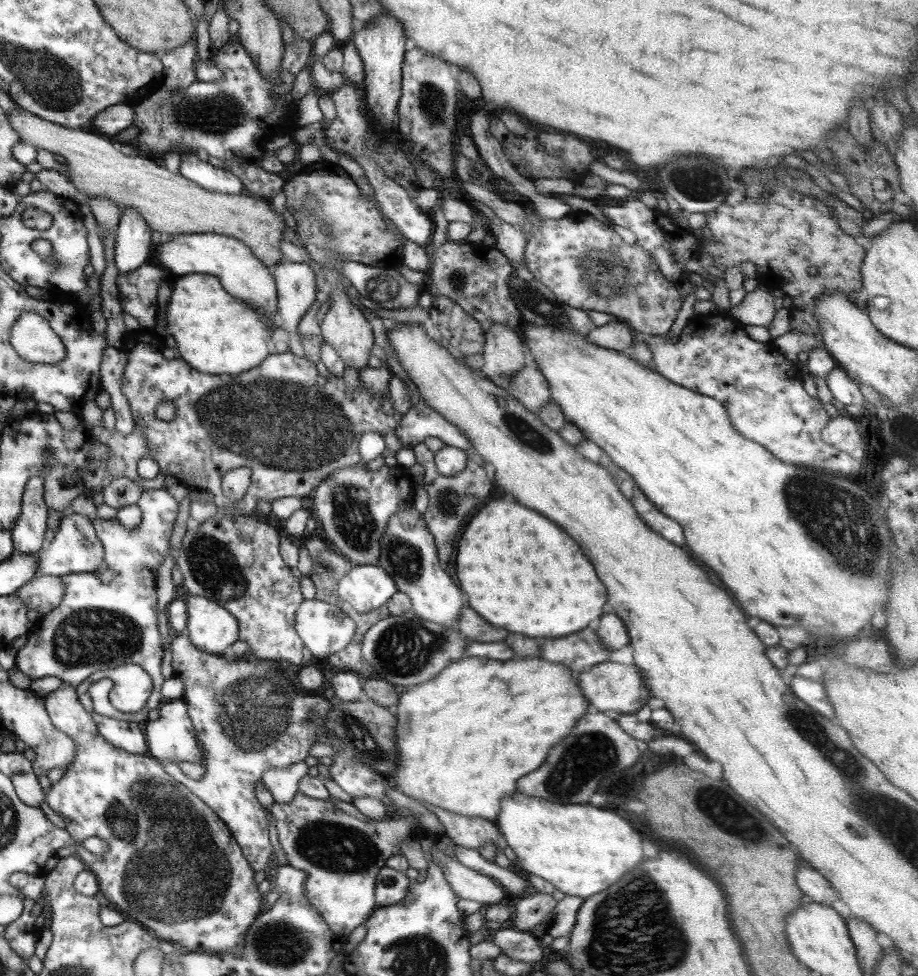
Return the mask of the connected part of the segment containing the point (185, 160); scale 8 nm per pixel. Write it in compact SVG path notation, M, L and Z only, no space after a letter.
M182 154L180 160L178 173L197 186L221 194L236 195L243 192L243 185L235 172L212 166L198 159L195 154Z

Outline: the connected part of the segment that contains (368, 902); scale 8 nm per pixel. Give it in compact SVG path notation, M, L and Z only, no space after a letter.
M301 793L285 804L273 802L267 808L275 818L277 841L279 848L285 855L287 865L304 872L303 894L312 904L312 907L320 914L329 930L343 940L354 928L364 924L367 917L377 908L374 903L374 886L377 873L385 867L385 861L399 852L399 845L406 838L411 840L425 839L432 835L425 830L417 819L398 817L396 815L383 820L359 821L351 815L337 809L330 800L314 799Z

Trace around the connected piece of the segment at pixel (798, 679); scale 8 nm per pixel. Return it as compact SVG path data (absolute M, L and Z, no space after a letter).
M794 674L788 686L792 695L799 698L807 707L812 708L821 716L833 720L834 712L822 684Z

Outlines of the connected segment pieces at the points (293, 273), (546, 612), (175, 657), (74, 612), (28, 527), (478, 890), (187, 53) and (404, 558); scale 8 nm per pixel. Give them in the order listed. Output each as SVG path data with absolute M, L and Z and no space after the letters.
M281 260L277 264L274 264L273 268L278 310L275 324L285 330L288 335L289 339L286 342L285 352L290 352L295 357L303 358L305 354L298 339L296 326L301 315L306 312L316 299L320 299L321 297L318 291L315 290L315 277L313 271L311 271L311 267L307 264L297 264Z
M493 500L471 518L457 544L455 574L459 588L467 594L467 604L483 620L495 628L505 628L507 632L525 634L529 638L559 638L583 631L593 618L599 619L601 610L605 610L605 588L579 546L547 518L515 502Z
M177 636L171 637L169 648L171 648L172 654L172 672L173 677L178 678L180 681L183 681L184 689L183 695L181 696L181 700L186 705L187 716L191 719L192 727L195 730L195 736L201 746L202 754L203 754L203 766L205 766L206 771L205 774L199 780L191 780L187 778L185 774L181 772L181 769L177 766L176 763L169 762L165 759L155 758L160 765L163 771L167 773L172 779L174 779L179 784L188 788L207 808L210 808L218 817L219 820L223 821L223 824L228 828L228 831L232 834L232 837L235 840L239 849L241 849L242 855L245 857L245 860L249 863L249 866L253 869L253 872L261 872L267 869L269 858L271 858L271 852L273 850L268 838L267 838L267 827L268 827L268 819L267 813L268 811L254 799L253 794L253 785L254 782L259 779L260 776L269 769L283 768L289 766L291 763L299 762L299 760L304 759L307 755L307 750L315 744L315 742L324 742L325 737L335 737L333 732L330 732L328 728L324 728L324 734L318 734L318 730L308 720L311 717L317 717L318 719L323 720L326 712L330 709L331 704L327 702L324 698L321 698L320 693L317 694L306 694L305 691L301 691L293 681L286 679L283 675L277 671L277 668L273 663L269 663L268 660L258 660L254 658L250 658L249 656L244 658L231 658L229 656L217 656L210 655L206 652L201 652L197 650L191 642L189 642L188 638L185 636Z
M163 488L153 490L144 489L136 505L140 509L141 520L134 531L126 530L115 518L103 519L95 517L92 527L96 532L97 540L103 547L103 560L97 570L69 574L61 577L63 584L63 597L57 607L41 615L41 619L25 635L24 645L16 650L15 667L30 679L55 676L62 684L76 688L92 672L96 670L112 669L131 663L140 666L152 680L152 692L145 702L144 709L125 714L113 708L108 700L112 682L102 678L89 685L89 697L92 708L98 715L125 722L147 722L147 711L159 709L161 706L160 686L164 681L159 671L161 658L163 658L163 642L156 626L156 593L154 588L157 570L168 555L168 542L172 533L173 523L178 513L178 502Z
M33 476L25 483L20 504L20 515L10 530L15 552L37 555L46 530L46 504L43 498L43 481L41 476Z
M433 847L430 849L430 854L429 863L436 864L442 870L451 890L459 898L474 900L484 909L501 902L505 897L505 890L492 878L463 866L457 862L457 859L452 859Z
M194 39L185 41L180 47L167 51L159 57L162 62L162 86L175 91L185 90L195 81L193 61L197 58Z
M412 505L389 517L384 535L380 538L378 565L391 577L397 591L409 598L415 616L419 616L421 621L455 630L459 610L463 606L461 592L447 572L441 570L433 537L427 532L423 519Z

